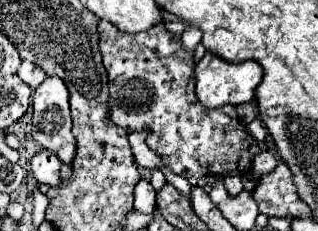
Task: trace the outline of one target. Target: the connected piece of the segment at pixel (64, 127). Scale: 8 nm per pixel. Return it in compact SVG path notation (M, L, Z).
M47 78L33 94L33 140L57 154L57 158L67 164L75 156L75 136L71 132L71 112L69 112L69 90L61 78Z

